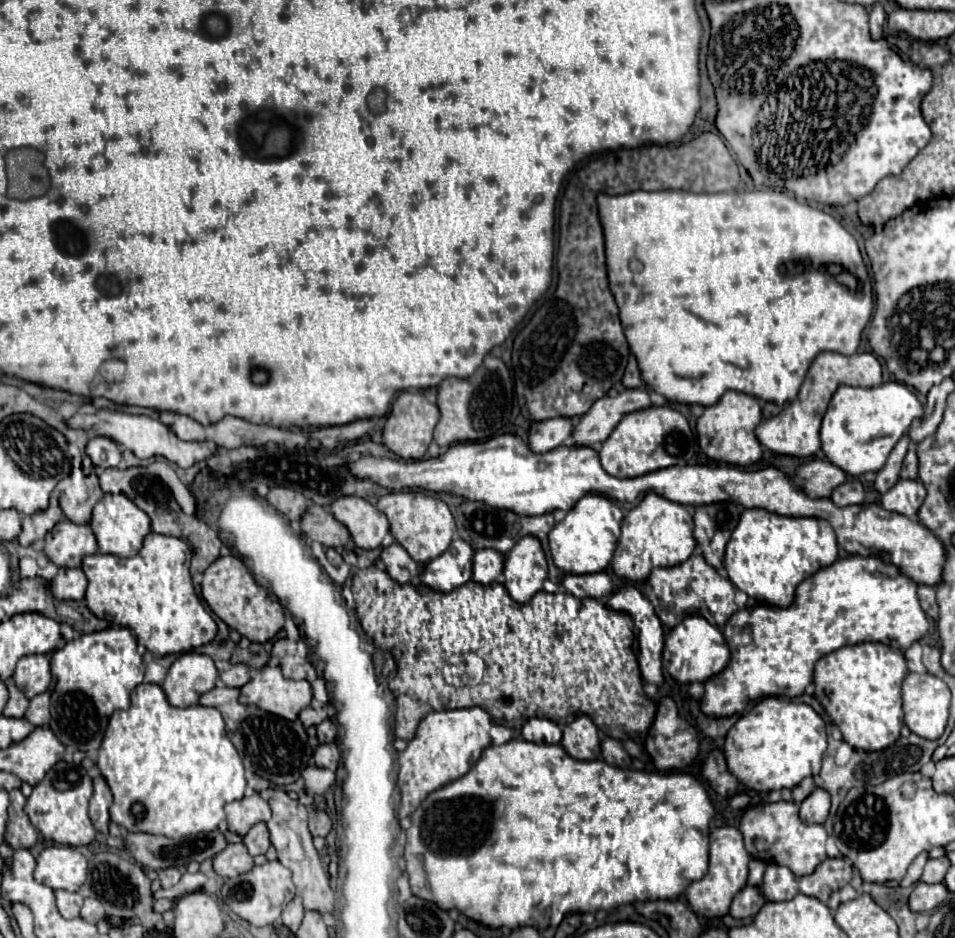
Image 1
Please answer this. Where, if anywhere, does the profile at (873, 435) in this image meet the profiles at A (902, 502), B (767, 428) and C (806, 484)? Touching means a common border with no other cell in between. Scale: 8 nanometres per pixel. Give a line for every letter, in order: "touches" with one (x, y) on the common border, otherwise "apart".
A: apart
B: touches (830, 401)
C: touches (837, 466)

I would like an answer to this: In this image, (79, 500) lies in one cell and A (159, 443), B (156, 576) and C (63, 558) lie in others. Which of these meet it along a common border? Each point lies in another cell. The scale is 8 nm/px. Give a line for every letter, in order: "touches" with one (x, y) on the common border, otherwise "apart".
A: apart
B: apart
C: touches (75, 522)

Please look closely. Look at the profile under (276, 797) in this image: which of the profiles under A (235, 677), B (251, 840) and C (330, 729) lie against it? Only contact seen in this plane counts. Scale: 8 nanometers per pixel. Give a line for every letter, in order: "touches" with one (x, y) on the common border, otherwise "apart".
A: apart
B: touches (268, 832)
C: apart

